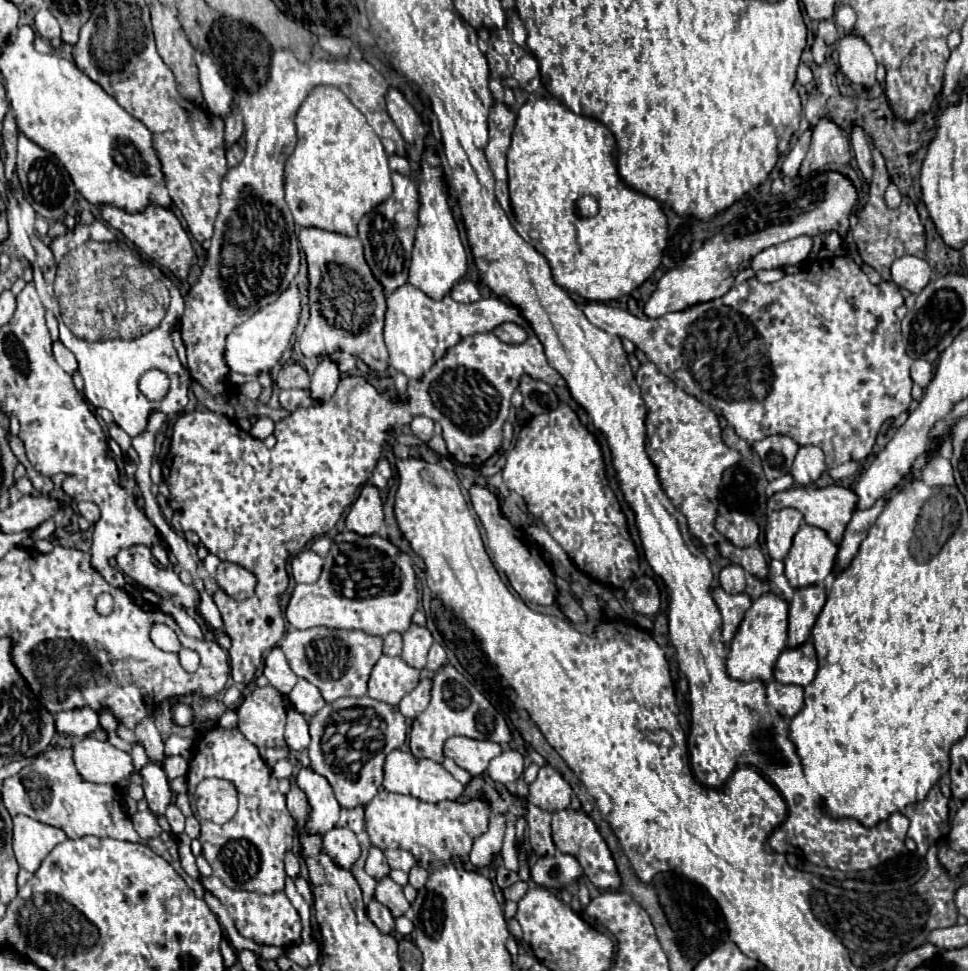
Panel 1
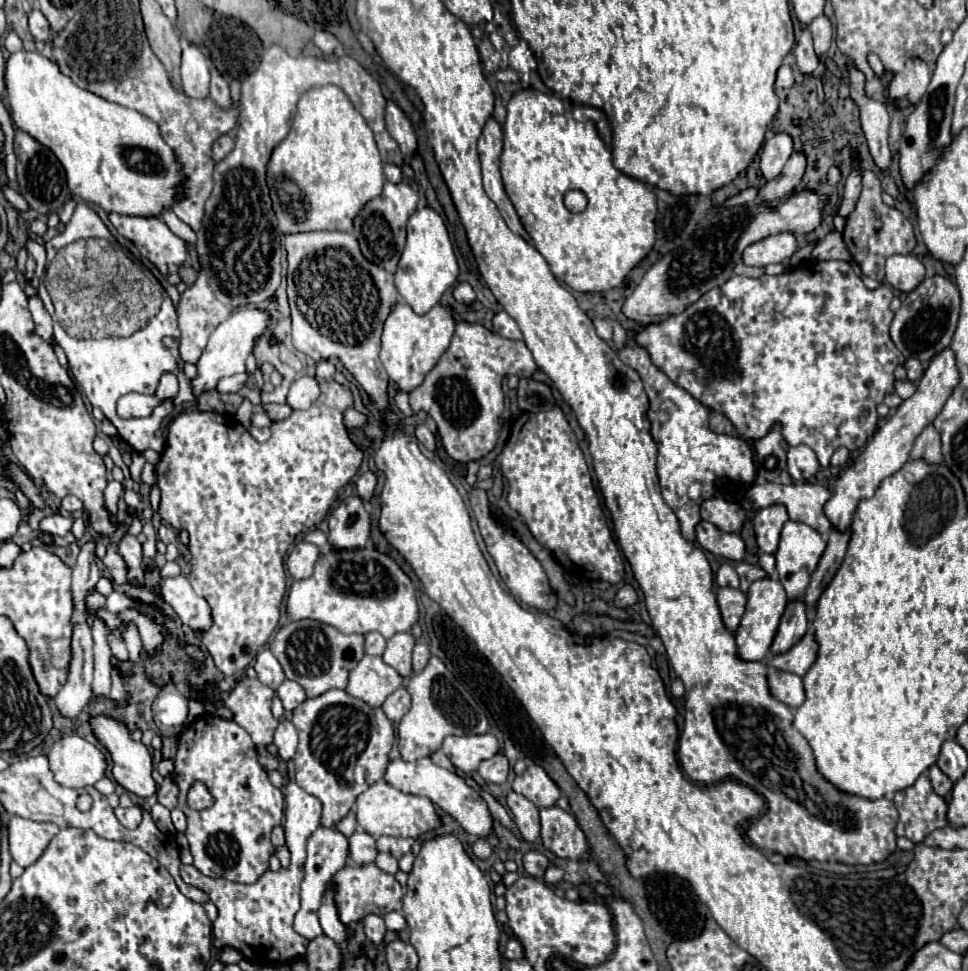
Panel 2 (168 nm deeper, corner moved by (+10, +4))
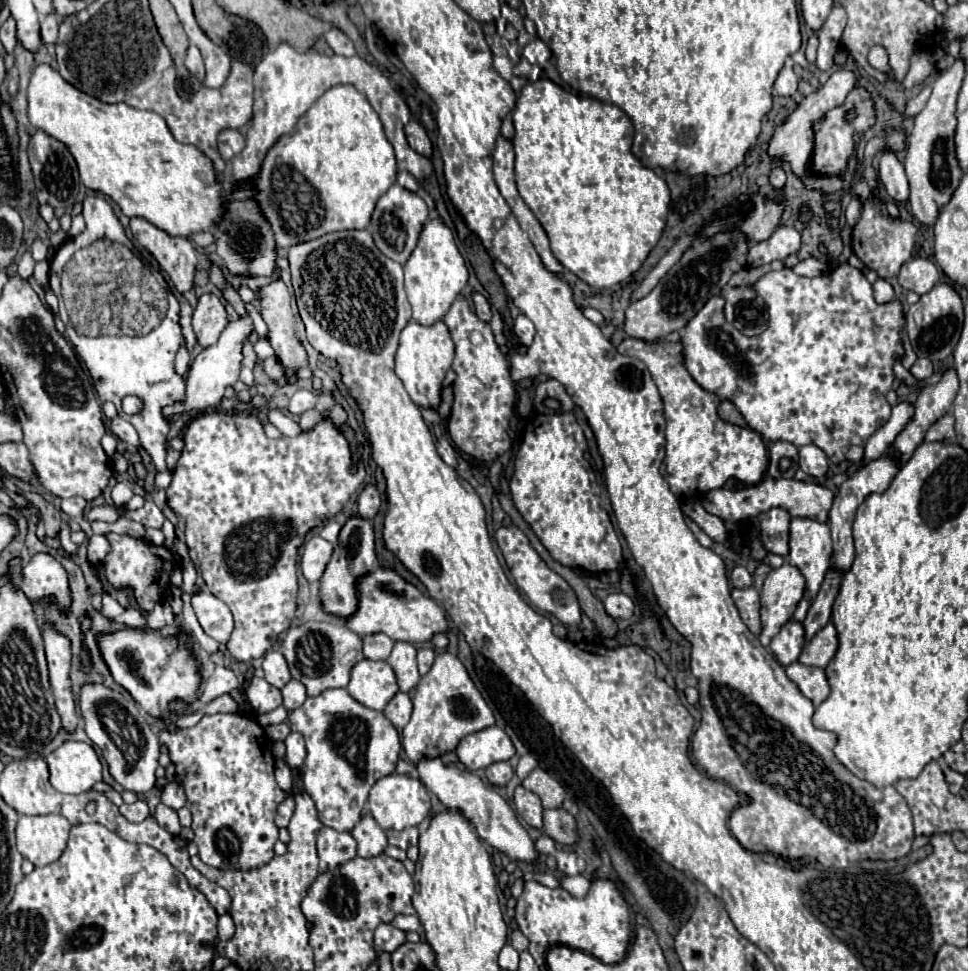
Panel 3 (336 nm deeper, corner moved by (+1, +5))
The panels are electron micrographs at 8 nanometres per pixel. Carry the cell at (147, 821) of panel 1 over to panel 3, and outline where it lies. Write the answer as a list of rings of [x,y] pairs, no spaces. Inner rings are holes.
[[[135,801],[133,805],[121,805],[119,807],[119,811],[121,811],[121,815],[125,817],[125,819],[129,819],[131,823],[139,823],[139,821],[143,821],[147,815],[149,815],[149,807],[147,807],[147,803],[145,801]]]

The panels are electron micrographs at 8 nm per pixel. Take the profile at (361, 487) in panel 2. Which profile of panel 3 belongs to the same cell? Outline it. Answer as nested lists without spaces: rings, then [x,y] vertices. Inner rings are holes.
[[[367,485],[359,499],[357,499],[357,507],[359,507],[359,517],[361,519],[373,519],[379,511],[379,505],[381,505],[381,499],[379,499],[379,493],[373,485]]]

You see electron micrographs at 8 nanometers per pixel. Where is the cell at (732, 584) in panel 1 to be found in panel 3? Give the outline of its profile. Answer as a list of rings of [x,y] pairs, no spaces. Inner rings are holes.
[[[735,567],[733,573],[731,573],[731,585],[737,587],[737,589],[745,589],[753,583],[751,579],[751,573],[745,569],[745,567]]]

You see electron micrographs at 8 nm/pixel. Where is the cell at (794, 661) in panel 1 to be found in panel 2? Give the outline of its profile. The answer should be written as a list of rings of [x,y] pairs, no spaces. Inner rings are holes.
[[[810,628],[798,644],[794,644],[784,654],[774,654],[772,658],[766,660],[766,664],[772,668],[780,668],[782,672],[792,672],[796,676],[804,676],[808,672],[808,668],[812,666],[812,662],[816,660],[816,652],[818,652],[818,644],[816,644],[814,632]]]

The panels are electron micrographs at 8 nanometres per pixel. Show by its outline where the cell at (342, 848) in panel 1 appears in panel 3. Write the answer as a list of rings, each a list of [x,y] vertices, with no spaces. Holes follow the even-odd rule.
[[[323,827],[317,835],[317,853],[319,869],[331,871],[355,857],[355,839],[351,833],[339,833],[331,827]]]

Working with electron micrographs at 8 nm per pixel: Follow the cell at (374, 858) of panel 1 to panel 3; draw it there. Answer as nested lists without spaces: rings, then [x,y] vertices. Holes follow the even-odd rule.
[[[367,813],[361,817],[361,821],[351,829],[353,839],[357,841],[357,855],[359,857],[375,857],[381,855],[387,847],[385,831],[379,827],[379,823]]]

